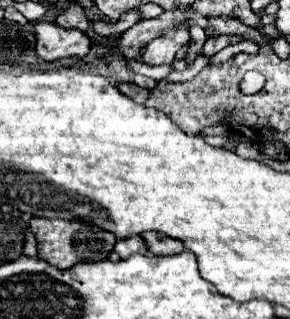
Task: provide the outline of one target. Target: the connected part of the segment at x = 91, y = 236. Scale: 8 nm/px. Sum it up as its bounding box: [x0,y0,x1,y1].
[30,217,116,269]

